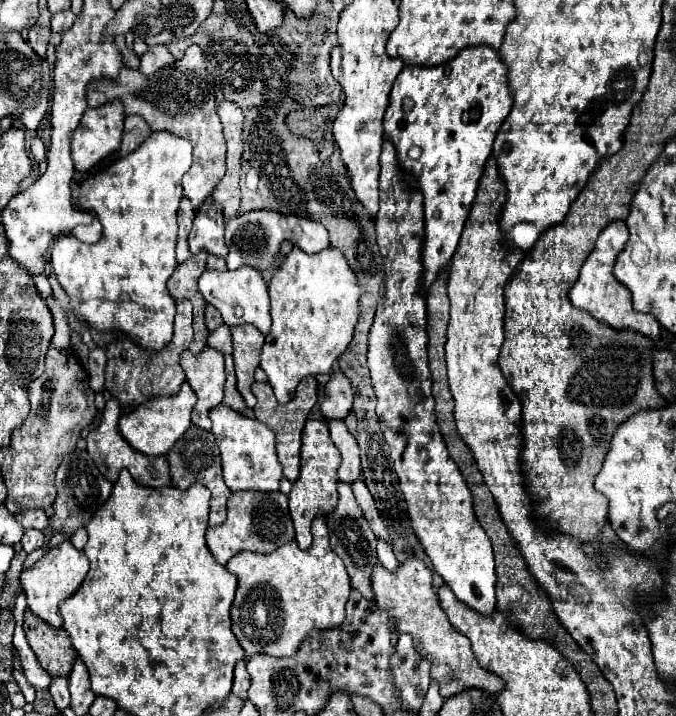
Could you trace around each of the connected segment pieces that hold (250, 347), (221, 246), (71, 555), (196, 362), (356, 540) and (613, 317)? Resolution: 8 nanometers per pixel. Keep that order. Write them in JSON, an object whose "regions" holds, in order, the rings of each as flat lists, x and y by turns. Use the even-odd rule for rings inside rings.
{"regions":[[[236,326,232,330,232,344,234,344,234,366,236,366,236,378,238,378,238,392,242,394,248,408,254,408,256,398,250,392,250,386,254,382,254,370,258,366,260,350,264,344,264,336,256,330,256,326]],[[204,210,196,212,188,242,190,242,190,252,198,254,200,250,208,250,210,254,228,256,228,246,224,242,224,224,226,220,222,218,222,210,208,214]],[[62,542,60,546,50,548,34,566,22,570,22,574,20,574,20,584,28,598,28,608,38,618,48,622,50,626,62,626,58,604,62,600,70,598,78,590,78,586,82,584,86,574,88,574,88,558,84,552,76,550,70,542]],[[206,346,200,354,192,354,190,350,184,350,180,362,186,372,186,382,192,386,192,390,198,396,198,402,192,410,192,424,210,430,208,412,220,406,224,396,226,374,224,374,222,352,210,346]],[[338,482,338,494,340,494,338,506,324,516,326,524,328,524,328,532,330,532,330,546,344,560,344,566,346,566,346,570,350,574,352,588,358,590,360,594,364,594,364,598,374,600,374,594,370,590,370,572,378,564,376,536,370,530,368,520,364,518,364,514,360,514,360,506,356,506,352,486,348,482]],[[616,220,616,222,610,222,598,236,596,244,594,244,594,250,590,252,590,256,586,258,582,270,580,270,580,278,576,280,576,284,570,288,570,302,576,306,576,308,582,308,586,312,590,312,596,320,600,322,606,322,610,324,612,328,630,328,630,330,636,330,636,332,642,332,650,338,658,338,660,334,660,324,656,322,656,318,652,318,650,314,640,314,632,308,632,296,630,296,630,290,620,284,614,274,612,274,612,268,614,268,614,262,616,262,616,256,622,252,624,244,628,242,628,228,624,222]]]}

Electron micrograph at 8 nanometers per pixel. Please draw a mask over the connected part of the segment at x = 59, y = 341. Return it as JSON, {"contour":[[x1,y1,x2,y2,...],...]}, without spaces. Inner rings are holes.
{"contour":[[50,296,46,304,54,316,54,338,52,338,50,346,56,350,70,350,70,328,68,328,66,310,62,308,62,304,54,296]]}

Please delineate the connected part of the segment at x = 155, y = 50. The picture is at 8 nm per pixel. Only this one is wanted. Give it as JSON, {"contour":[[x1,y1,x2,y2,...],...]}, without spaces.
{"contour":[[164,44,148,46,146,54,140,56,140,72,146,76,152,76,158,68,168,66,172,62,172,54]]}

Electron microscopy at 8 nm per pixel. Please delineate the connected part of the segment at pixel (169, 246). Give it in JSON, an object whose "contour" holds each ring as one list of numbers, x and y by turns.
{"contour":[[152,132,134,152,130,152,124,158,118,158,116,162,112,162,108,168,104,168,102,172,96,172,92,176,88,176,82,184,80,184,80,196,78,196,78,206,82,210,90,210,96,214,96,218,102,224,102,238,96,244,82,244,78,242,78,238,74,238,72,234,64,234,64,238,56,238,56,242,52,244,52,252,50,252,50,262,54,268,54,274,60,282,60,286,66,290,66,294,70,296,72,302,72,310,86,320,90,326,94,326,96,330,122,330,126,332,132,340,136,340,138,344,142,344,144,348,150,350,162,350,162,346,166,346,172,338,172,324,174,324,174,300,168,294,166,282,172,276,174,268,176,268,176,236,178,236,178,224,176,224,176,212,178,212,178,204,182,198,182,176,190,170,192,164,192,144,186,142,186,138,180,138,172,132]]}

